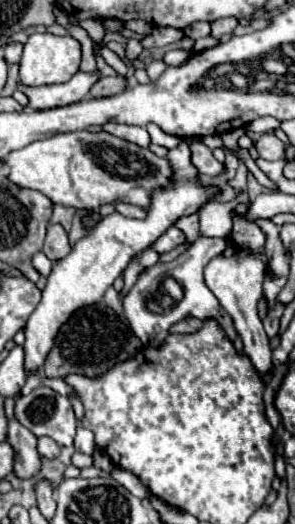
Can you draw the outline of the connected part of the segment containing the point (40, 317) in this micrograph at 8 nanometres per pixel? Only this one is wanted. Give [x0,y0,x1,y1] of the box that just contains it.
[22,141,214,375]

